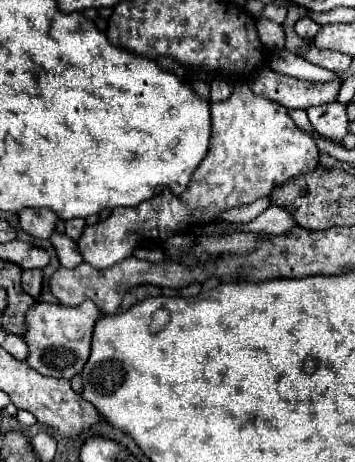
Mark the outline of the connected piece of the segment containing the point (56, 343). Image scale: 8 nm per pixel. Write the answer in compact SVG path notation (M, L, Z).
M84 301L76 307L54 305L54 303L36 303L26 315L28 331L24 335L24 341L30 347L30 355L28 355L26 363L32 369L36 369L40 375L72 379L76 373L82 371L82 365L86 365L86 361L90 357L92 331L100 317L102 317L100 309L96 309L96 305L92 301Z

